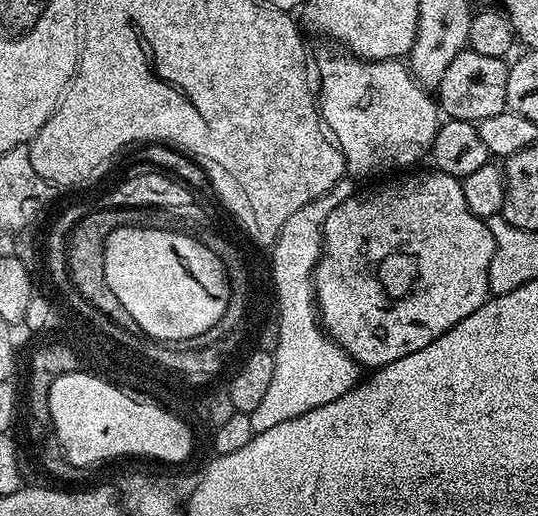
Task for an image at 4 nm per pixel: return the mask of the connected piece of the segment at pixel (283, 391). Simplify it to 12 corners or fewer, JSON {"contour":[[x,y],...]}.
{"contour":[[344,177],[301,205],[270,248],[282,298],[255,432],[329,405],[359,362],[320,324],[313,282]]}

